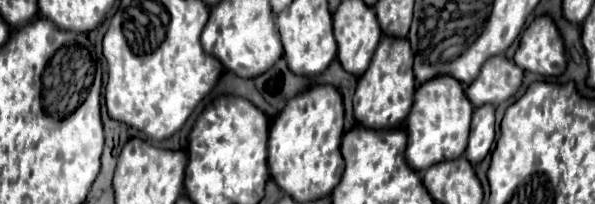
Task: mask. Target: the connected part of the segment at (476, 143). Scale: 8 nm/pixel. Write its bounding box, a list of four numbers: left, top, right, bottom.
[466,104,494,166]

